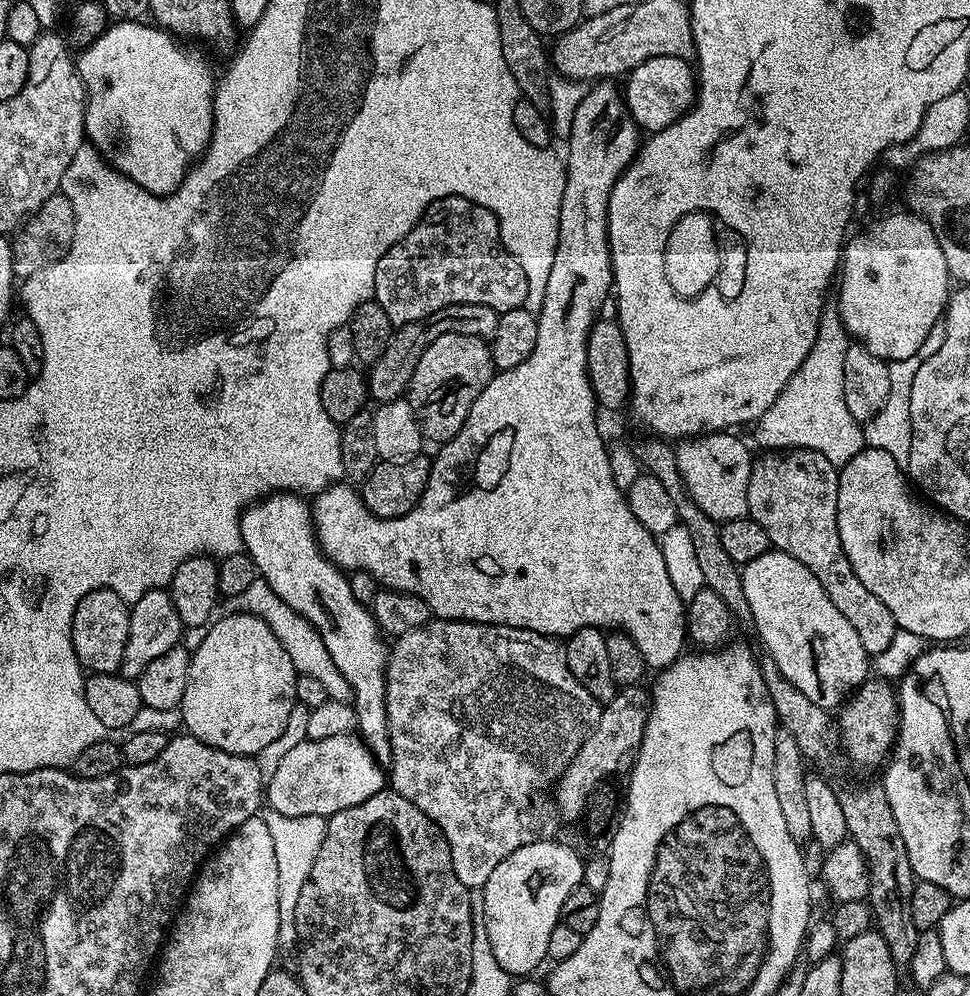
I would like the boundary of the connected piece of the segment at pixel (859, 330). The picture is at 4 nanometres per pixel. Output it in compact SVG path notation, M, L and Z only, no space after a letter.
M911 210L903 211L870 225L856 237L853 235L842 249L842 267L838 272L838 307L844 329L849 337L855 338L878 358L889 362L910 358L924 345L932 327L941 323L950 295L946 257L942 255L942 246L938 246L934 230L923 216Z

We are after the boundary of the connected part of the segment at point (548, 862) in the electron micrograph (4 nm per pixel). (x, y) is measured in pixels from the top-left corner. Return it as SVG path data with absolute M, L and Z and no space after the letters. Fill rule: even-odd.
M556 838L523 844L514 854L502 858L483 886L486 934L498 966L514 978L528 978L540 963L548 960L550 933L560 923L566 894L584 883L584 860L571 843L559 844Z

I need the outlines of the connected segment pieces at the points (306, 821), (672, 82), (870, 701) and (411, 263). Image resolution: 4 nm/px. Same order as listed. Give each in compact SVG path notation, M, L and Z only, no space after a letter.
M265 809L261 816L269 827L270 838L273 839L274 854L278 861L278 940L296 940L294 926L294 906L298 906L298 894L302 894L302 886L306 878L310 878L310 869L321 849L325 838L327 817L320 815L303 815L290 818L272 809Z
M682 56L650 58L646 62L642 62L636 68L633 68L631 72L627 73L623 83L624 82L625 84L622 84L622 95L628 109L631 123L648 134L666 130L666 126L678 122L678 118L684 115L684 113L696 102L698 80L694 75L693 65Z
M869 678L852 693L839 712L838 728L842 733L843 747L844 744L848 747L849 758L860 768L879 769L893 750L896 729L900 726L897 689L887 679Z
M447 196L434 201L425 210L422 218L382 258L378 258L378 270L374 270L374 290L376 303L386 310L386 318L394 326L413 324L426 320L430 314L451 304L481 304L490 306L497 314L509 312L526 305L528 283L522 266L504 248L500 239L500 223L486 206L478 206L461 196Z

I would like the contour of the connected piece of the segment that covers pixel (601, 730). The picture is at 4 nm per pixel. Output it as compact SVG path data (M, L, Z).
M643 687L621 688L609 704L603 705L600 720L592 728L591 734L582 742L576 757L566 766L566 770L554 785L554 803L559 819L579 821L584 815L584 806L592 797L595 788L605 783L608 776L619 772L627 773L636 763L636 754L642 746L642 738L648 721L650 696Z

